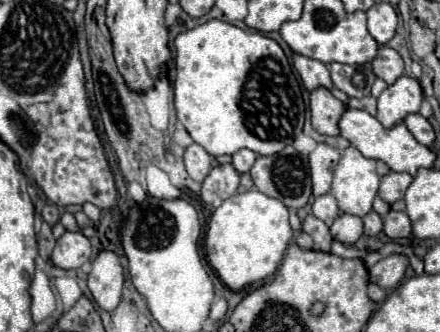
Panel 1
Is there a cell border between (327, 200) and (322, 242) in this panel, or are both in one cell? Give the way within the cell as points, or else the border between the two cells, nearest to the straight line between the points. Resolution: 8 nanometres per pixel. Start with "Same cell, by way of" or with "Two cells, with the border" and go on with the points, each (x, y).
Two cells, with the border (310, 212), (313, 215), (315, 215), (315, 217), (318, 217), (319, 219), (321, 219), (321, 221), (324, 221), (328, 226), (330, 226)

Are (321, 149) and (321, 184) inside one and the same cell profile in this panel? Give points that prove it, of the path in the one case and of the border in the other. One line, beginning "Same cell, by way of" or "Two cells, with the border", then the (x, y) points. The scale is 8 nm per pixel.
Same cell, by way of (318, 167)

